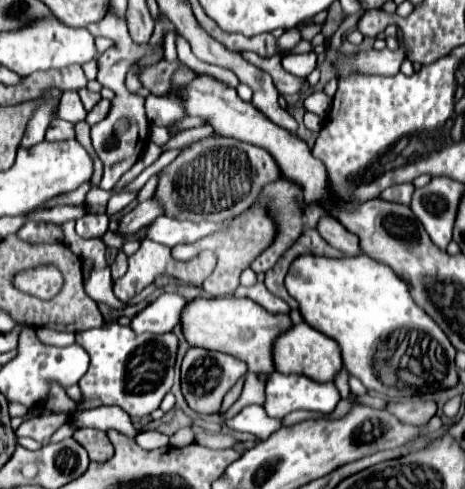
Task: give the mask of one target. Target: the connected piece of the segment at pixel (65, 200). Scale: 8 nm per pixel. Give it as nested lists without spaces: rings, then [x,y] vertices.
[[[85,181],[75,191],[69,191],[69,193],[63,193],[63,195],[57,195],[57,197],[49,199],[45,203],[45,207],[51,209],[55,205],[83,205],[85,203],[85,195],[89,193],[89,189],[91,189],[91,181]]]

